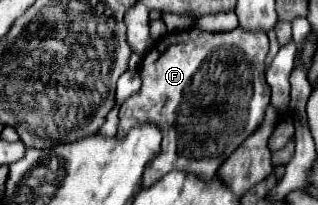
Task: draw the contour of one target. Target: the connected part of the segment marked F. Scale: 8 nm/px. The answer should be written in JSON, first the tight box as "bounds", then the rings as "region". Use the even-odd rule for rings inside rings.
{"bounds":[119,27,271,189],"region":[[[199,27],[181,31],[181,33],[167,33],[163,35],[155,47],[143,57],[141,69],[141,89],[139,93],[131,95],[119,111],[119,131],[129,133],[129,129],[141,123],[153,123],[163,131],[163,147],[159,157],[155,157],[143,175],[143,189],[151,187],[169,171],[185,171],[195,173],[201,179],[213,179],[213,169],[219,165],[261,125],[265,109],[271,99],[271,89],[265,81],[265,55],[269,51],[269,39],[265,31],[247,31],[237,27],[229,33],[209,33],[201,31]]]}

